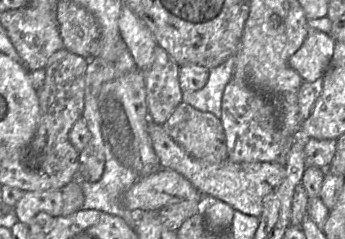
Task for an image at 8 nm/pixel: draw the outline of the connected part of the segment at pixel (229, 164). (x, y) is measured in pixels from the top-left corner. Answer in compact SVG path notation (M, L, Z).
M150 121L147 132L162 169L170 169L181 174L204 197L223 201L234 210L244 214L259 218L263 210L264 197L272 193L285 178L286 171L283 164L275 162L235 163L229 159L220 164L201 163L188 155L168 135L163 125Z

